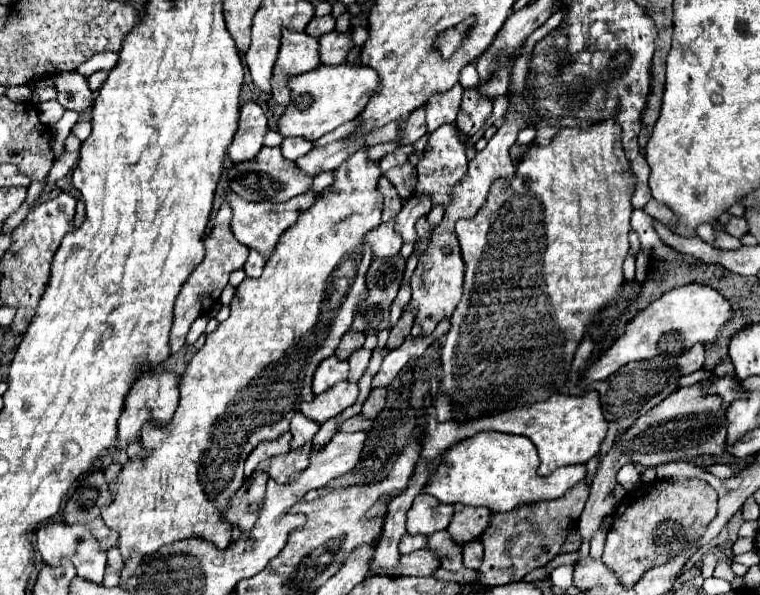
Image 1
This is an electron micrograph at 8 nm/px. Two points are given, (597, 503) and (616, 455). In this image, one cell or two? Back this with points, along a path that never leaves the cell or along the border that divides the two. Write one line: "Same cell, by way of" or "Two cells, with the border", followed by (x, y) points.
Same cell, by way of (605, 478)

